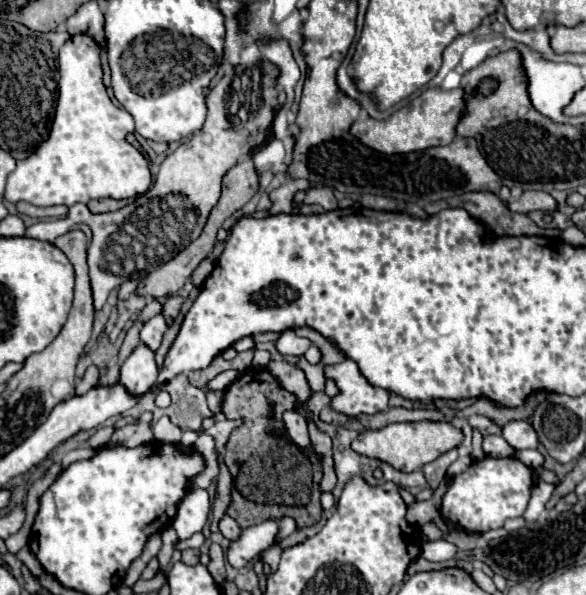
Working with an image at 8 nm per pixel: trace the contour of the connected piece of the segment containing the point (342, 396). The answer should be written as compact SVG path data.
M344 360L336 366L326 366L326 378L334 378L338 382L340 394L332 398L332 408L348 414L378 414L388 408L390 392L384 388L374 388L362 376L358 364L354 360Z

